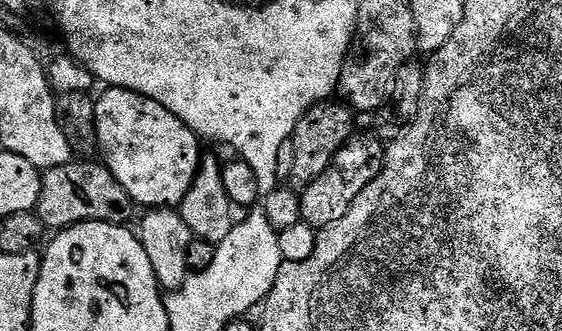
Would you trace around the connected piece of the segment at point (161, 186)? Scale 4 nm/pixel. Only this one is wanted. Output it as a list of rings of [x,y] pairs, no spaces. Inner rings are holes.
[[[108,87],[96,99],[96,132],[98,133],[98,151],[102,162],[109,173],[116,178],[118,185],[126,189],[133,204],[144,206],[144,209],[176,209],[186,197],[190,185],[200,168],[202,158],[202,140],[170,109],[158,105],[142,93],[130,89]]]

